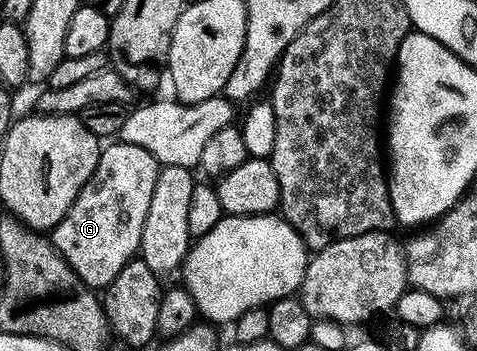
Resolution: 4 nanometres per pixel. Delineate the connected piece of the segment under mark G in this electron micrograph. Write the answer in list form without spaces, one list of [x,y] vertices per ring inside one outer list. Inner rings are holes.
[[[112,141],[101,150],[91,179],[78,193],[74,205],[50,232],[56,252],[74,269],[87,287],[108,287],[131,259],[137,258],[142,241],[142,225],[150,213],[154,181],[161,164],[146,149],[123,141]]]

